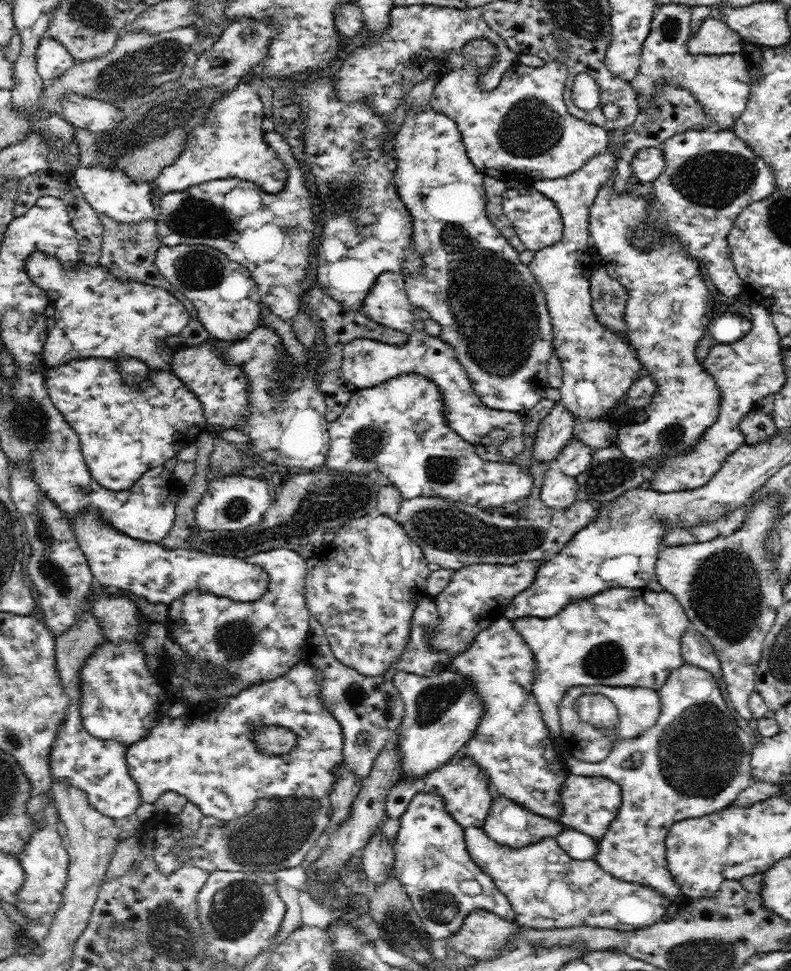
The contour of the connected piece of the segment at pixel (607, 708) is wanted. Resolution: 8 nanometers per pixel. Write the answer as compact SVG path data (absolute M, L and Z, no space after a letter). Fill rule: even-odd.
M584 694L575 702L579 718L594 727L608 733L618 723L618 709L607 696L601 694Z

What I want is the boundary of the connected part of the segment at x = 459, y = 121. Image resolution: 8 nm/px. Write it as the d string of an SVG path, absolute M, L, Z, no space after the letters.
M474 38L464 44L464 64L437 81L429 101L439 114L449 116L456 122L467 156L479 172L505 182L511 178L525 183L534 177L556 179L580 171L594 156L605 152L609 144L609 132L568 113L564 94L569 70L562 61L552 60L538 68L516 62L503 74L500 84L494 90L484 91L478 83L481 77L481 74L478 76L478 52L484 52L484 48L478 50L478 46L484 44L486 42L478 42Z

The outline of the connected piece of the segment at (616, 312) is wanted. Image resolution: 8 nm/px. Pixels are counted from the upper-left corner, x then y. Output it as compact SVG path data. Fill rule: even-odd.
M598 265L590 276L590 295L592 295L592 311L600 324L616 333L626 335L624 311L628 292L622 283L610 277L608 271Z

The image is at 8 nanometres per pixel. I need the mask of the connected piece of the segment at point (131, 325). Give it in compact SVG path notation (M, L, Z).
M34 251L28 256L25 267L32 282L53 297L55 325L49 329L42 349L45 365L62 366L71 360L83 358L134 357L144 361L150 371L171 370L172 349L164 340L168 336L179 335L186 328L191 316L184 303L168 290L138 281L120 281L100 264L86 265L78 261L77 267L66 269L56 257L40 251Z

